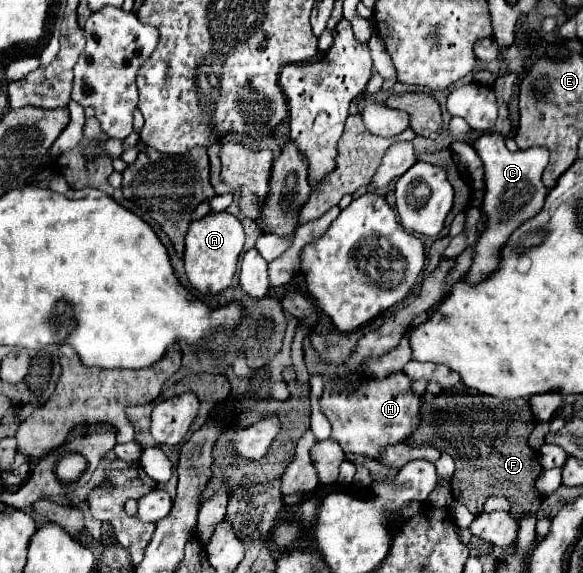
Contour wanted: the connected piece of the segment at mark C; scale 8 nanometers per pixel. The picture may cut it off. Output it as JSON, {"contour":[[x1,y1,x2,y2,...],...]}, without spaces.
{"contour":[[482,135,478,141,474,141,474,149,480,155,484,163,484,203,482,211,486,215,486,225,484,231,480,233,478,243,474,245,474,261,472,267,466,273,466,283,474,285,480,283,482,279,488,279,494,271,500,267,500,251,506,245,508,237,528,219,538,215,544,207,544,199,548,189,542,183,542,171,548,165,550,153,546,147,536,147,536,151,526,149,526,151,508,151,504,145,502,135]]}

